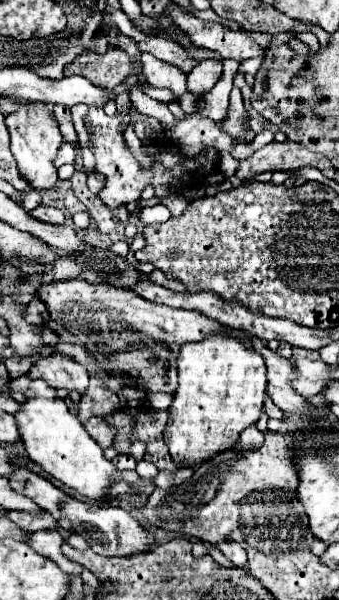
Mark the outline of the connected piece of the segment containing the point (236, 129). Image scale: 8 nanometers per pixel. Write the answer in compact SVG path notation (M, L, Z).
M233 87L231 103L229 103L229 113L225 115L225 119L219 125L235 141L253 141L255 133L245 129L245 119L247 119L247 111L245 111L245 105L243 105L243 99L241 99L241 91L237 87Z

